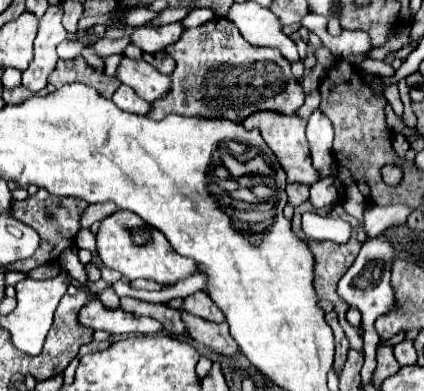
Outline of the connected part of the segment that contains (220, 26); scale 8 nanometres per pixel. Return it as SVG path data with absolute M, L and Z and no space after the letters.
M213 18L197 28L187 28L183 36L167 46L177 68L171 74L173 90L169 96L153 102L149 118L159 120L159 108L167 114L201 114L209 118L229 118L243 122L257 110L277 110L295 114L305 92L291 74L291 64L275 48L251 46L227 18Z

